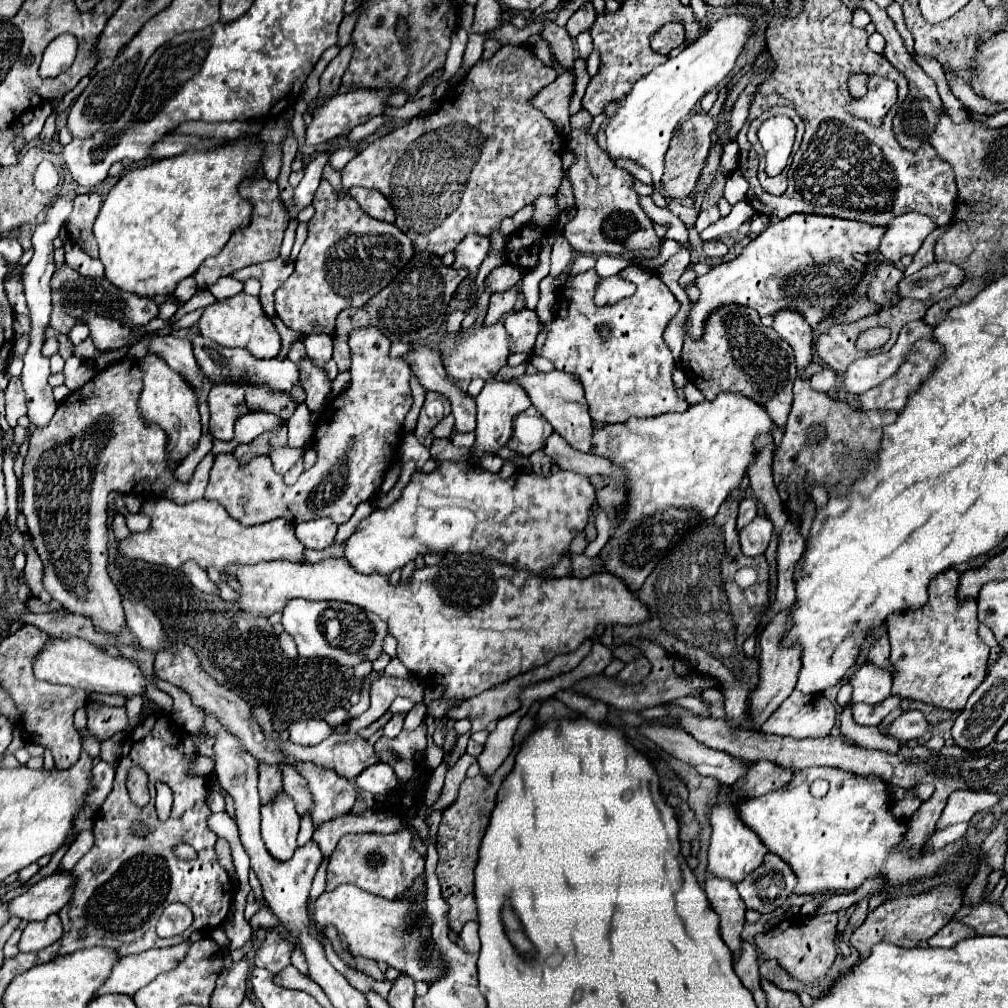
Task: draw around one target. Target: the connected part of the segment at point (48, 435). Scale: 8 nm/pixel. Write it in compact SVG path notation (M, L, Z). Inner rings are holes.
M121 358L109 364L105 370L97 372L85 386L71 392L67 400L63 400L51 418L51 422L43 428L35 428L29 436L29 450L23 464L23 514L27 518L27 526L33 538L33 546L43 562L43 586L69 612L91 618L97 632L111 634L119 644L141 650L139 640L131 632L125 620L121 596L113 586L107 574L107 534L105 534L105 500L109 492L121 490L125 494L139 494L141 498L151 496L167 496L177 504L189 504L193 500L203 498L209 470L213 466L212 452L207 454L189 484L175 482L174 471L177 464L167 466L167 435L157 426L145 426L137 400L143 388L143 370L135 358Z

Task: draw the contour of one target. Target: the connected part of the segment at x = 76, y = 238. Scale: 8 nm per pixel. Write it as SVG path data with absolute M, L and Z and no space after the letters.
M95 192L77 196L73 200L73 212L69 214L69 218L65 222L65 228L69 232L69 240L93 258L97 256L97 244L95 244L95 236L93 236L91 228L93 228L97 214L99 214L101 202L103 202L103 198Z

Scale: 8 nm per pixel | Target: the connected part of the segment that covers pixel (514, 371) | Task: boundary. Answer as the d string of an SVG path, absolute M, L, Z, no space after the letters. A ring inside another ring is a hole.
M523 362L515 367L510 367L508 365L504 366L497 372L497 376L495 376L495 380L511 380L513 376L521 376L526 372L527 364L529 362Z

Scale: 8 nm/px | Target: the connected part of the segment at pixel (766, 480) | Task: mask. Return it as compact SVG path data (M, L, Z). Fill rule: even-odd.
M759 436L755 440L759 444L759 456L757 462L749 468L749 480L751 480L751 490L759 504L763 506L767 518L773 522L775 532L781 534L785 524L789 522L789 516L783 510L781 498L777 494L777 488L771 478L771 458L773 458L773 438L771 436Z

